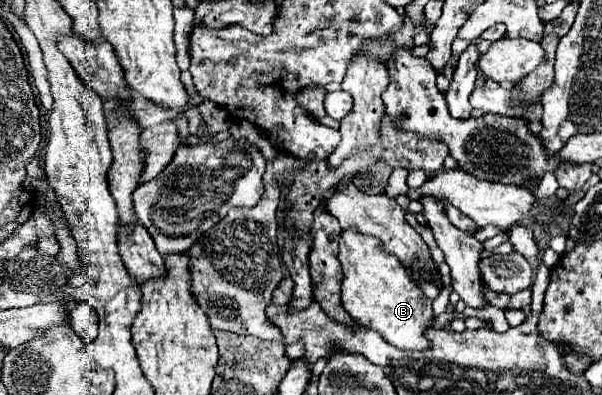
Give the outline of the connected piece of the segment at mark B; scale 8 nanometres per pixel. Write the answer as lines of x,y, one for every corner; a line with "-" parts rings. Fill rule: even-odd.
356,228
342,230
338,260
344,270
342,306
352,320
376,328
386,342
400,350
426,350
430,342
424,338
424,330
434,318
432,300
412,284
404,264
396,256
384,252
376,236
366,236

